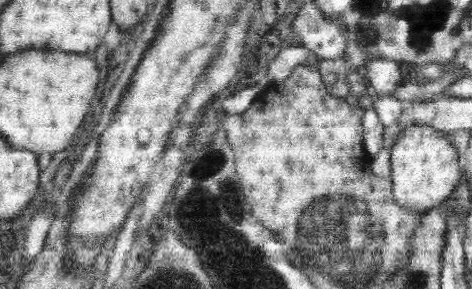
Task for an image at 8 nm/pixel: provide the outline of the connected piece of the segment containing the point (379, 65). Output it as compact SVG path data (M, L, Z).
M386 59L372 60L364 68L370 91L373 95L392 95L396 86L404 83L405 69L396 62Z

